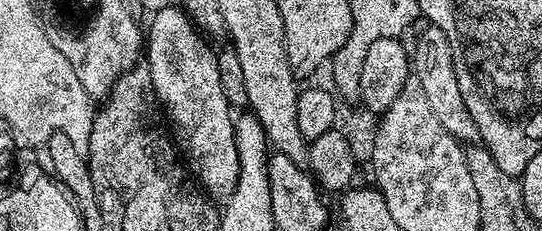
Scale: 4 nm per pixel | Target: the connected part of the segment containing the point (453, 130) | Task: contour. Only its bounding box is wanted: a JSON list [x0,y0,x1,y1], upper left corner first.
[413,25,479,144]

